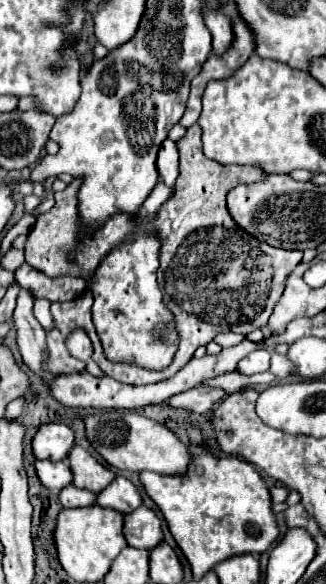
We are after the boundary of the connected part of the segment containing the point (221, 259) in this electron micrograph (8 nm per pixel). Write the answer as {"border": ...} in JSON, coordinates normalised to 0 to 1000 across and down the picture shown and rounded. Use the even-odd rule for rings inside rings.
{"border":[[[610,214],[574,217],[574,228],[543,241],[543,255],[549,255],[549,303],[531,317],[525,337],[512,341],[512,348],[494,351],[488,365],[475,365],[475,378],[451,385],[451,399],[475,399],[488,413],[500,413],[500,420],[488,423],[494,454],[488,454],[482,471],[488,471],[488,495],[500,498],[500,519],[531,536],[531,557],[549,574],[546,598],[525,625],[500,632],[494,642],[390,646],[396,659],[451,659],[451,656],[482,656],[482,652],[506,652],[512,646],[531,646],[549,632],[561,632],[561,625],[586,618],[598,598],[610,591],[641,587],[672,567],[715,567],[715,570],[758,574],[776,563],[813,560],[844,519],[856,515],[874,495],[880,474],[923,450],[923,440],[929,440],[923,430],[874,430],[874,426],[850,426],[850,423],[788,413],[782,406],[733,392],[733,385],[721,385],[696,358],[696,344],[690,344],[696,330],[739,313],[782,313],[782,310],[813,307],[819,303],[813,293],[794,293],[794,286],[764,286],[764,283],[678,283],[678,279],[635,272],[617,259],[617,217]],[[807,437],[831,440],[837,471],[831,471],[825,491],[807,491]]]}

